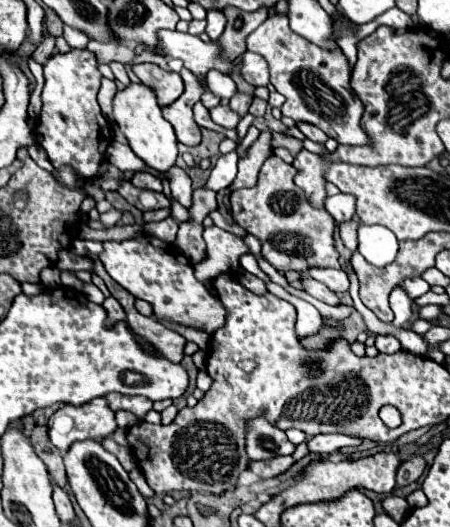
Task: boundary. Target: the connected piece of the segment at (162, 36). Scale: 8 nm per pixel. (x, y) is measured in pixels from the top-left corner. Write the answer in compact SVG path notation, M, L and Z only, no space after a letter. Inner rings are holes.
M159 31L159 43L153 49L155 55L165 55L165 57L175 57L181 59L194 75L197 75L203 87L205 87L205 95L201 97L201 103L211 109L215 105L221 103L219 97L215 97L209 90L206 83L206 75L211 69L223 71L223 73L232 75L233 63L221 57L221 51L217 47L217 43L205 43L195 35L189 33L181 33L181 31Z

